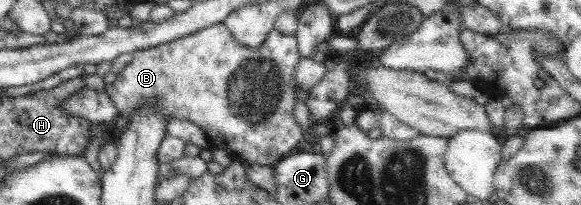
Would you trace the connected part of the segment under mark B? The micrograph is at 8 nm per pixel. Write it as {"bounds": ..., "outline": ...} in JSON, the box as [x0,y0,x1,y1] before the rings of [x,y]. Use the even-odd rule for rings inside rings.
{"bounds":[106,22,305,165],"outline":[[[223,22],[205,27],[204,29],[196,30],[194,33],[160,43],[154,47],[138,50],[132,53],[132,61],[128,63],[120,73],[118,73],[116,80],[106,87],[106,95],[112,100],[116,110],[118,110],[117,124],[123,123],[131,116],[132,112],[135,112],[138,108],[141,108],[144,104],[152,102],[160,108],[160,112],[170,119],[188,120],[196,125],[200,126],[206,137],[208,138],[208,149],[224,149],[231,156],[242,156],[242,161],[247,165],[274,165],[281,157],[288,154],[299,151],[300,143],[305,138],[305,133],[300,128],[300,125],[294,118],[294,103],[296,101],[295,88],[297,81],[295,80],[295,65],[299,63],[300,52],[298,51],[298,40],[295,35],[284,35],[280,33],[276,28],[271,29],[266,39],[262,41],[262,45],[258,49],[250,49],[244,47],[231,36],[230,30],[223,24]]]}

